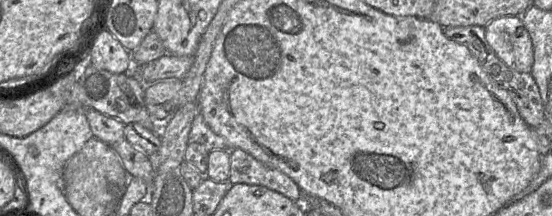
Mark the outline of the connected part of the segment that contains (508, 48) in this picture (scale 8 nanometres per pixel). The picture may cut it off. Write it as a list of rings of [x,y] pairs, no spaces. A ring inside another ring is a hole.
[[[504,16],[485,27],[485,37],[497,57],[511,69],[531,73],[534,50],[521,16]]]

